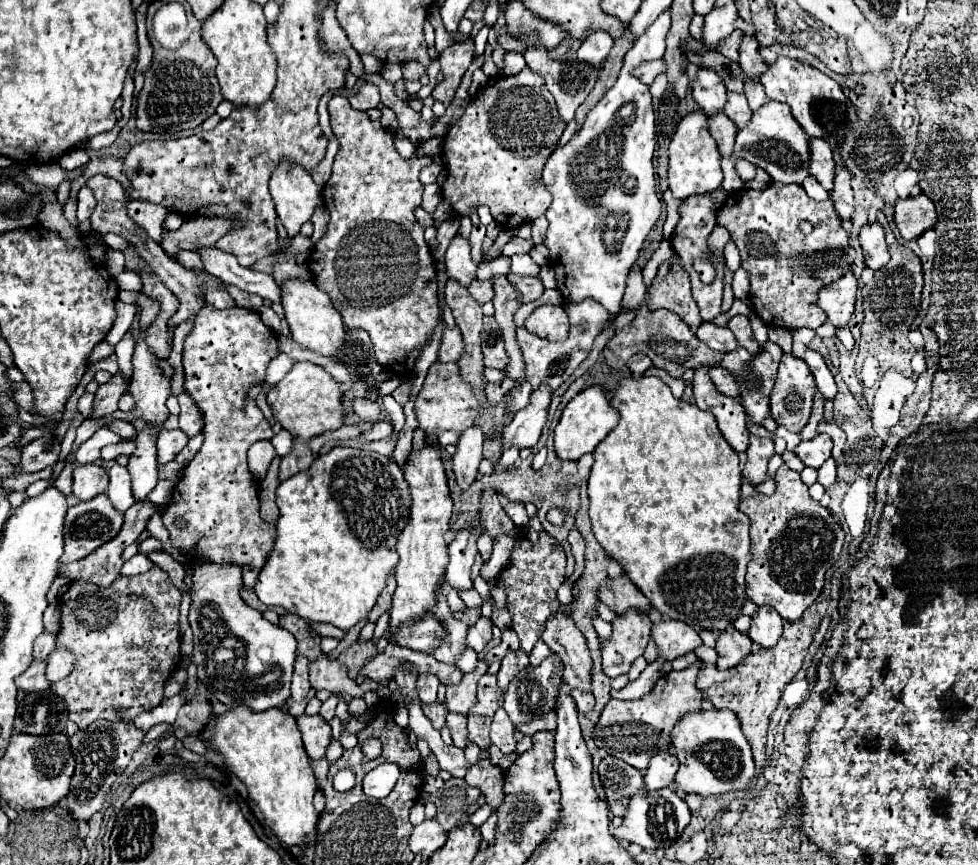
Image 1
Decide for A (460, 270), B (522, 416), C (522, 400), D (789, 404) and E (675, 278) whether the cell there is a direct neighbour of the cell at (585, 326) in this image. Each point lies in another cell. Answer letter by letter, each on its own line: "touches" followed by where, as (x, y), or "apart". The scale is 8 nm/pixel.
A: apart
B: touches (546, 387)
C: touches (529, 384)
D: apart
E: apart

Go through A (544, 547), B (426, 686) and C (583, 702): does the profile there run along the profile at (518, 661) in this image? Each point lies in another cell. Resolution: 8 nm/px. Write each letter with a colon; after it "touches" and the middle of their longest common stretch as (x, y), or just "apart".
A: touches (523, 651)
B: apart
C: apart

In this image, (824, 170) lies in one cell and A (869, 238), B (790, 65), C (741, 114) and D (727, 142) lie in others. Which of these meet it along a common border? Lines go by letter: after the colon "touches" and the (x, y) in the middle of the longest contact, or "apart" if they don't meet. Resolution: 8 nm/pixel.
A: apart
B: touches (817, 138)
C: apart
D: apart

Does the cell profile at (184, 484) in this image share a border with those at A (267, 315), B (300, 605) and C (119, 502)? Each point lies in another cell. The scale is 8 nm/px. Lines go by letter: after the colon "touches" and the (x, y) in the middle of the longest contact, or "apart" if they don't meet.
A: touches (265, 324)
B: touches (273, 546)
C: apart

